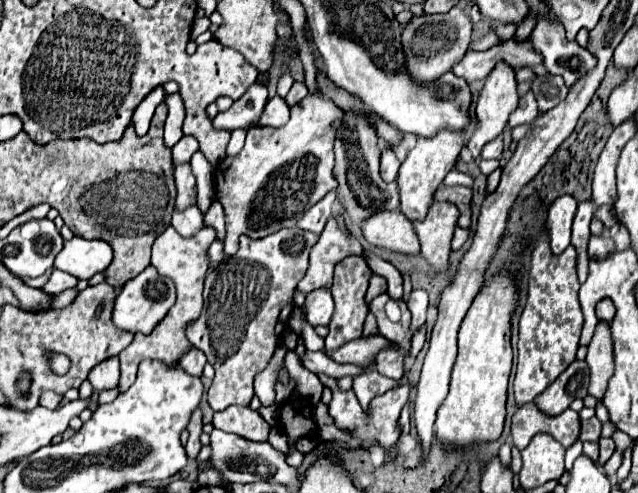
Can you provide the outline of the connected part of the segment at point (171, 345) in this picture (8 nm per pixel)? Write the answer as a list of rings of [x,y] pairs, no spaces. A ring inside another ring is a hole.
[[[169,226],[153,244],[153,254],[151,254],[151,264],[159,270],[159,274],[169,276],[175,286],[177,286],[177,302],[173,304],[171,312],[167,312],[167,316],[153,328],[153,332],[149,336],[145,334],[135,334],[133,342],[119,354],[121,360],[121,380],[119,380],[119,392],[125,392],[133,382],[135,382],[135,374],[137,374],[137,366],[141,360],[147,358],[155,358],[155,360],[165,360],[167,364],[177,364],[179,356],[191,346],[187,336],[185,336],[185,326],[195,320],[201,310],[203,310],[203,276],[209,270],[209,246],[215,240],[215,228],[211,226],[203,226],[199,230],[199,236],[193,238],[183,238],[181,234],[175,232],[173,226]]]

